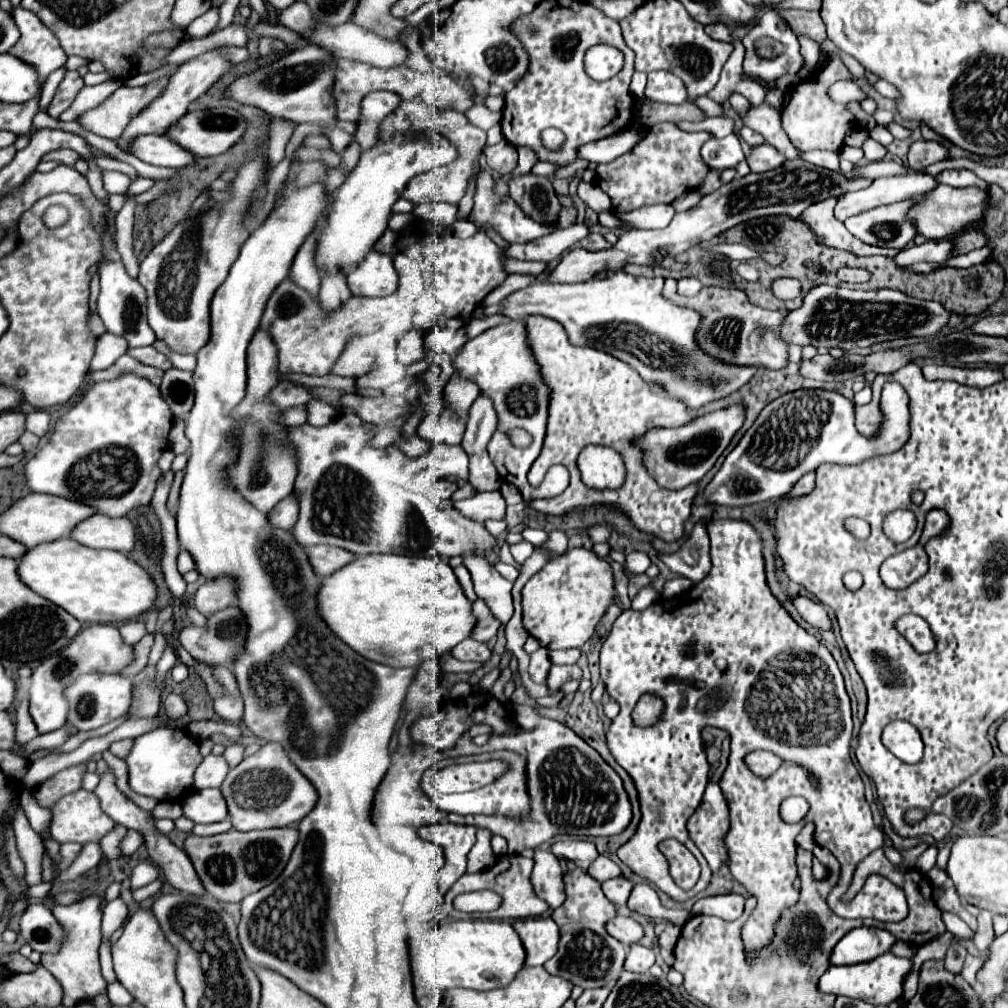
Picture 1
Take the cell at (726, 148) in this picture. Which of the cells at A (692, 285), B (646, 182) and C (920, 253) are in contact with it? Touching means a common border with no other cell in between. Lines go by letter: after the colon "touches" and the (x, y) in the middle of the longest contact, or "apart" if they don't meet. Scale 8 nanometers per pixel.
A: apart
B: touches (701, 154)
C: apart

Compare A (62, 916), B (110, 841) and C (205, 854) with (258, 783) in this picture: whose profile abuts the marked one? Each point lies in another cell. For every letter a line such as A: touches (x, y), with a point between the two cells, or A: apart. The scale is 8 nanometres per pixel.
A: apart
B: apart
C: touches (249, 830)

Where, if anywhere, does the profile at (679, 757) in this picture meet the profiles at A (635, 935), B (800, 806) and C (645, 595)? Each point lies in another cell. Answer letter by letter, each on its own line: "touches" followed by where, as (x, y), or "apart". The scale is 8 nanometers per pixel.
A: apart
B: touches (802, 817)
C: touches (646, 607)

